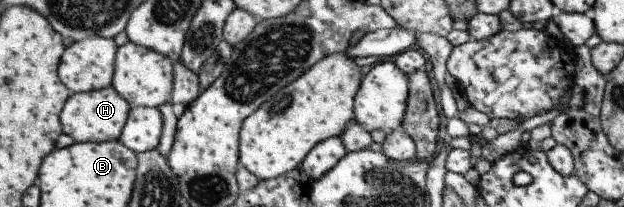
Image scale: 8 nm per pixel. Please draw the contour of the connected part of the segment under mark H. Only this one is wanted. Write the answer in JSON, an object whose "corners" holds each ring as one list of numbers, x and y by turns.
{"corners":[[113,85,90,92,73,93,61,114,64,133,76,142,110,142,119,140,133,107]]}

